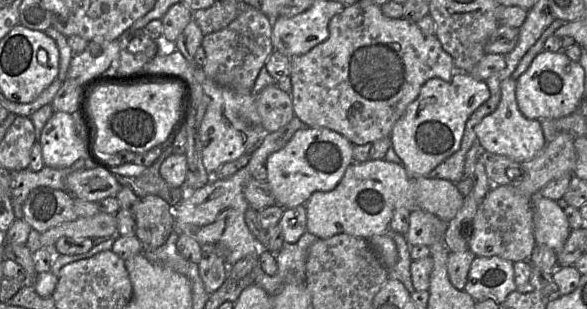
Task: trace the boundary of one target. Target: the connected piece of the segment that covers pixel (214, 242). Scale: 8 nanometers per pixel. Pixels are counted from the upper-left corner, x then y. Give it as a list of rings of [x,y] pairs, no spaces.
[[[297,116],[275,132],[266,132],[260,147],[253,153],[248,164],[231,177],[208,182],[204,187],[195,191],[187,191],[181,202],[173,208],[173,231],[178,235],[187,235],[196,240],[202,250],[208,250],[221,257],[227,266],[233,266],[247,255],[259,255],[260,247],[257,240],[245,223],[245,212],[249,204],[244,196],[244,186],[253,178],[253,173],[266,165],[268,157],[282,149],[293,137],[296,131],[307,129],[308,126]]]

